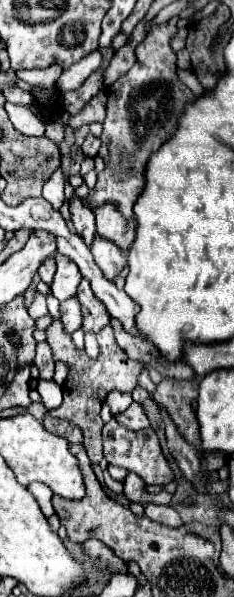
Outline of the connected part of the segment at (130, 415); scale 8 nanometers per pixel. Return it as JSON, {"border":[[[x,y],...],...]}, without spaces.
{"border":[[[132,403],[124,413],[118,415],[118,421],[122,421],[122,425],[126,425],[128,429],[146,429],[150,425],[148,417],[146,417],[146,411],[140,403]]]}

